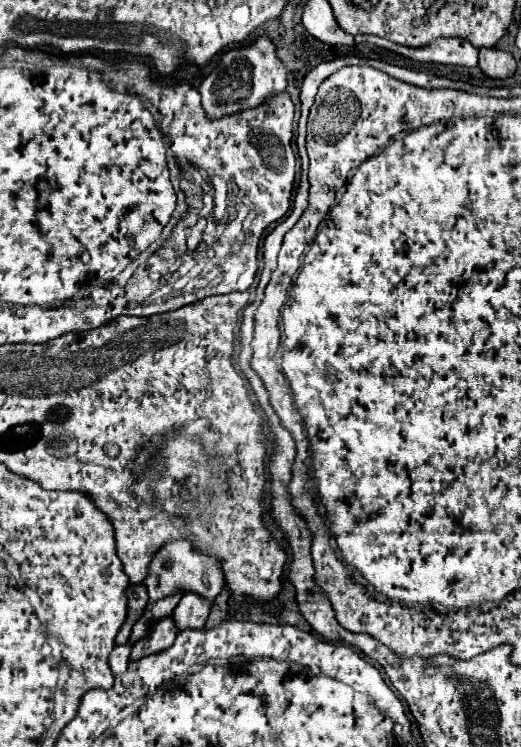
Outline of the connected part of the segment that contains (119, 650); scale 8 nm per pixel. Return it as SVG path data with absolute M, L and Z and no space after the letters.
M130 643L116 645L116 647L114 647L114 651L112 651L112 655L110 655L110 667L112 667L112 673L114 673L114 675L126 671L128 659L130 659L130 651L132 651L132 645L130 645Z

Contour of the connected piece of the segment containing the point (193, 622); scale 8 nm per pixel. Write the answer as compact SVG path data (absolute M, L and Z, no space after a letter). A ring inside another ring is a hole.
M184 591L172 617L176 617L178 629L200 629L208 619L210 607L212 607L212 599L200 597L194 591Z

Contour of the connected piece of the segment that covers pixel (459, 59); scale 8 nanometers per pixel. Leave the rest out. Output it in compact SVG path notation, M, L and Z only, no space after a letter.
M446 37L436 39L424 47L416 47L416 55L420 55L422 63L446 63L446 65L478 65L478 49L470 45L466 39Z

